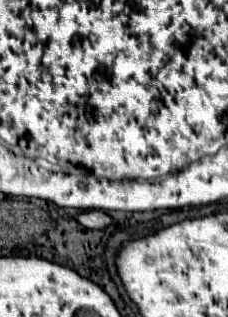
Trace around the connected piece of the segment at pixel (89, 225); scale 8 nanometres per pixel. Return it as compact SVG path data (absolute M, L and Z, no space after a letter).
M82 211L76 221L86 227L86 229L104 229L112 223L112 217L108 217L106 213L102 211Z

